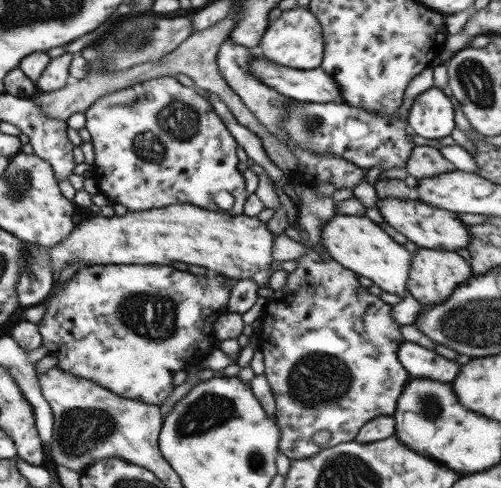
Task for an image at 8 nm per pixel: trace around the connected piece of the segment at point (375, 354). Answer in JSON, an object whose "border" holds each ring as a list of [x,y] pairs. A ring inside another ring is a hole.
{"border":[[[295,183],[295,193],[300,198],[300,204],[297,206],[298,215],[295,221],[295,226],[300,232],[301,239],[305,241],[305,254],[297,260],[297,269],[292,273],[288,273],[285,285],[279,289],[274,290],[273,295],[269,297],[265,304],[264,310],[260,315],[261,330],[256,334],[258,339],[258,348],[264,357],[264,374],[269,381],[271,391],[273,392],[276,401],[276,421],[281,436],[279,436],[279,450],[282,451],[290,460],[305,459],[314,456],[323,451],[324,449],[335,447],[336,445],[353,441],[359,430],[372,419],[379,418],[380,416],[393,416],[396,411],[397,399],[401,395],[407,381],[410,379],[408,371],[399,362],[397,357],[397,349],[399,345],[406,339],[403,338],[401,330],[399,330],[399,323],[391,315],[393,302],[387,298],[375,296],[371,294],[368,288],[361,286],[358,276],[353,272],[343,267],[341,263],[335,261],[327,253],[327,248],[321,243],[321,231],[325,227],[325,223],[329,223],[333,219],[334,204],[331,197],[319,197],[315,191],[315,187],[307,186],[302,187],[299,183]],[[317,431],[329,431],[330,439],[327,443],[317,445],[313,442],[313,435]]]}

